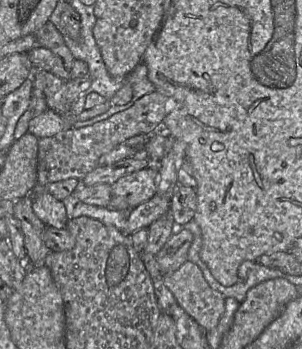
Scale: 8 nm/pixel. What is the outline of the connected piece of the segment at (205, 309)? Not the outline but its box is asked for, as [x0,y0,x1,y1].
[164,261,225,329]

